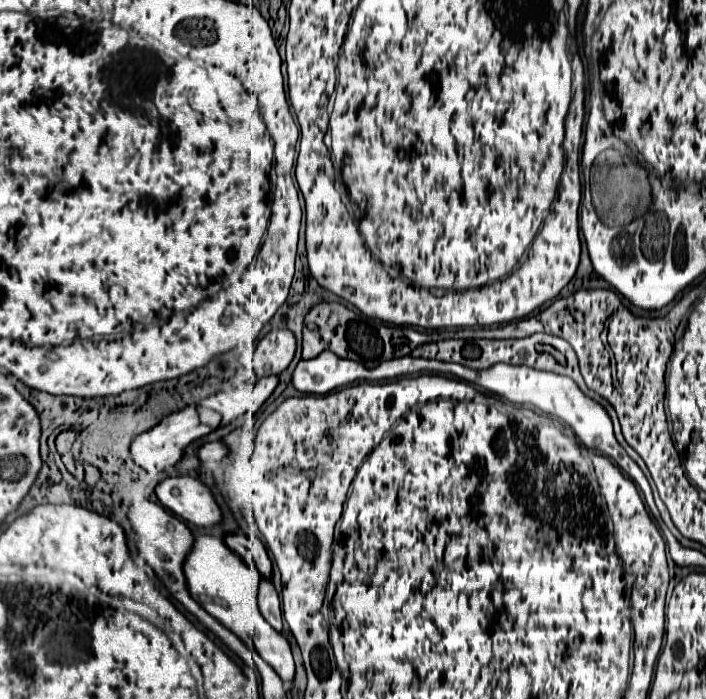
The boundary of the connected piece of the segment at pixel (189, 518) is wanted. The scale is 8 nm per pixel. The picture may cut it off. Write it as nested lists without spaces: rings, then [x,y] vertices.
[[[191,476],[165,478],[157,484],[159,502],[175,512],[181,520],[197,526],[213,526],[221,520],[221,510],[215,504],[207,486]]]

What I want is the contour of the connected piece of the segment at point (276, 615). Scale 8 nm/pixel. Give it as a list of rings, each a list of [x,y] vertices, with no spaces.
[[[261,578],[259,584],[259,608],[263,618],[277,630],[281,632],[283,628],[283,620],[281,620],[281,602],[279,602],[279,594],[273,586],[273,582],[269,578]]]

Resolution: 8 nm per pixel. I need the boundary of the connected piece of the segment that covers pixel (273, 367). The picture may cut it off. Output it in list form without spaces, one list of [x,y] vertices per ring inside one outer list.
[[[271,330],[257,341],[254,355],[257,370],[263,370],[261,376],[279,374],[295,356],[295,336],[289,330]]]

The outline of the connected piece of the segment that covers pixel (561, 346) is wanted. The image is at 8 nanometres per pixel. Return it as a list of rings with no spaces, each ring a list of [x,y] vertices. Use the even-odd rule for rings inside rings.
[[[533,334],[533,336],[527,336],[527,338],[517,338],[517,340],[441,340],[441,342],[431,342],[431,344],[423,344],[423,346],[417,346],[411,356],[423,356],[423,358],[435,358],[435,360],[441,360],[441,362],[455,362],[455,364],[461,364],[461,366],[467,366],[467,368],[475,368],[475,370],[483,370],[483,368],[489,368],[497,362],[507,362],[507,364],[527,364],[527,366],[533,366],[533,368],[539,368],[539,370],[551,370],[551,372],[557,372],[557,374],[565,374],[569,378],[573,378],[577,382],[577,386],[581,388],[582,392],[593,398],[596,402],[599,402],[607,410],[614,427],[615,437],[617,441],[623,446],[627,454],[637,463],[637,465],[643,470],[650,485],[652,486],[653,496],[655,504],[660,512],[661,518],[669,530],[673,532],[673,536],[683,542],[683,536],[679,534],[679,530],[675,528],[675,524],[671,518],[669,518],[669,512],[667,507],[661,501],[657,488],[650,472],[643,462],[643,459],[631,448],[625,441],[621,426],[617,417],[617,414],[612,405],[602,398],[598,393],[589,389],[587,384],[583,382],[583,376],[579,372],[579,366],[577,366],[577,356],[573,354],[573,348],[563,340],[563,338],[557,338],[557,336],[551,336],[551,334]]]

